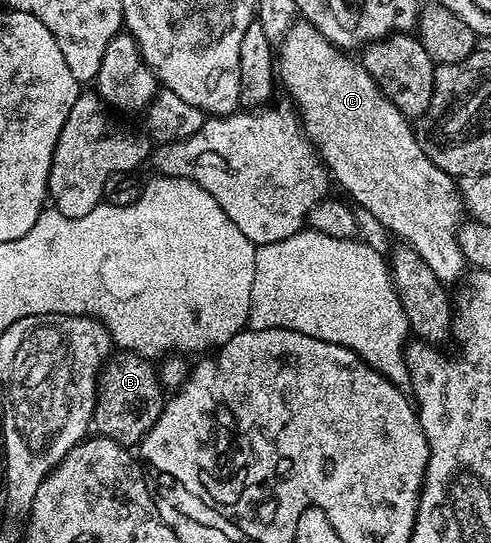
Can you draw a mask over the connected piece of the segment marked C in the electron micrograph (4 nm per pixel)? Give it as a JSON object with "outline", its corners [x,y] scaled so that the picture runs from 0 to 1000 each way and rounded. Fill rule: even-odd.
{"outline":[[[605,39],[568,81],[568,145],[580,151],[582,164],[597,179],[595,188],[609,206],[617,239],[662,302],[676,335],[684,343],[688,337],[711,355],[709,365],[721,376],[747,385],[809,440],[817,438],[811,442],[819,449],[841,455],[845,466],[870,481],[878,503],[886,503],[898,521],[921,525],[951,499],[931,442],[931,420],[943,409],[943,376],[933,339],[925,324],[902,319],[902,311],[894,311],[894,304],[886,304],[886,297],[862,282],[847,239],[839,232],[833,236],[835,221],[813,201],[804,201],[804,193],[796,193],[743,122],[719,107],[717,99],[666,76],[650,53],[619,39]]]}

